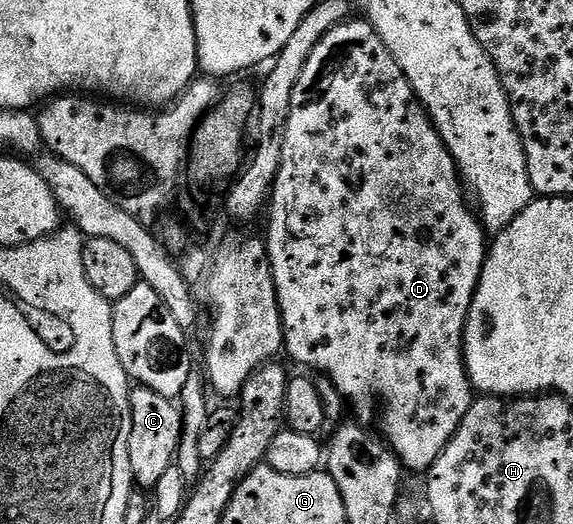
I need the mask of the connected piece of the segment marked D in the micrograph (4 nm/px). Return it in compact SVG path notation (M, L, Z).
M350 19L327 31L319 47L311 51L307 67L303 67L303 75L299 75L299 83L295 83L281 152L281 170L273 184L271 204L267 209L267 248L281 308L281 322L285 328L284 352L289 352L299 364L314 369L309 370L314 374L329 377L346 402L352 408L354 405L359 412L369 413L377 404L381 404L381 436L393 448L393 453L408 472L410 469L413 473L425 475L435 459L439 459L455 431L459 431L459 423L463 423L475 400L475 390L465 366L465 324L485 266L487 230L471 205L469 210L465 202L467 189L461 179L461 170L457 168L457 160L443 143L399 63L395 63L391 51L387 51L368 20L360 20Z

